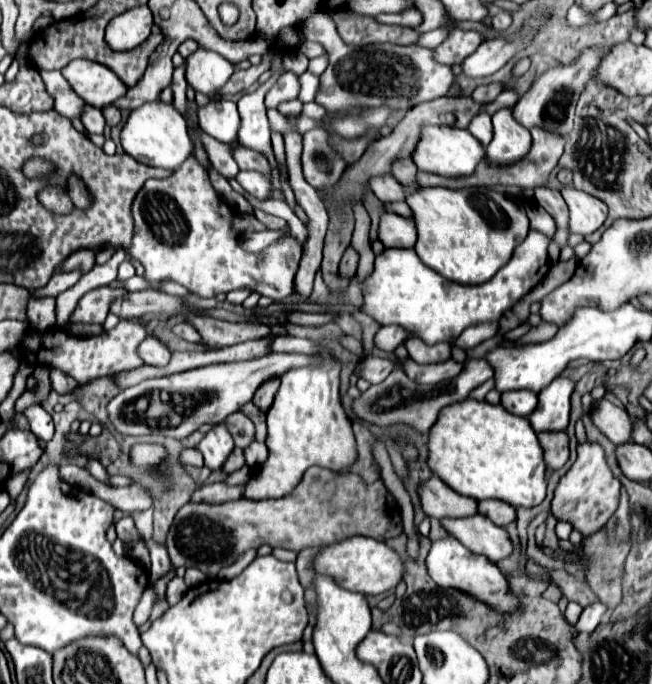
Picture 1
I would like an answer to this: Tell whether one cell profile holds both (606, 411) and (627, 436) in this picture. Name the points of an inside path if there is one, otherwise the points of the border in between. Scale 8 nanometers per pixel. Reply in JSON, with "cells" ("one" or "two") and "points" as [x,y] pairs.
{"cells":"one","points":[[617,424]]}

